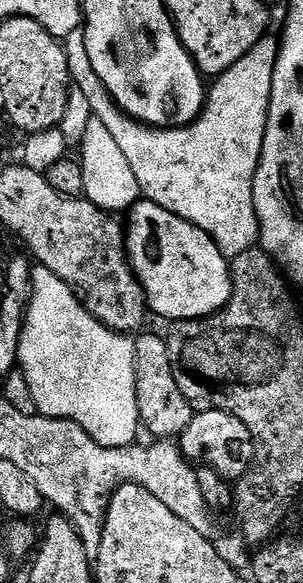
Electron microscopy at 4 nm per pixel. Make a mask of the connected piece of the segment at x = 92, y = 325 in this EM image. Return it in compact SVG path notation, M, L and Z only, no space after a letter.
M36 267L31 274L29 285L29 303L25 308L25 327L19 333L19 347L17 349L17 364L21 369L24 378L27 379L29 390L33 390L33 402L35 411L41 416L52 416L58 420L72 420L93 438L102 448L124 448L130 444L136 443L138 432L141 432L139 422L139 411L137 410L137 386L135 385L135 342L130 335L114 332L112 328L107 328L98 320L89 314L89 310L83 305L75 291L69 287L64 280L57 278L48 268Z

